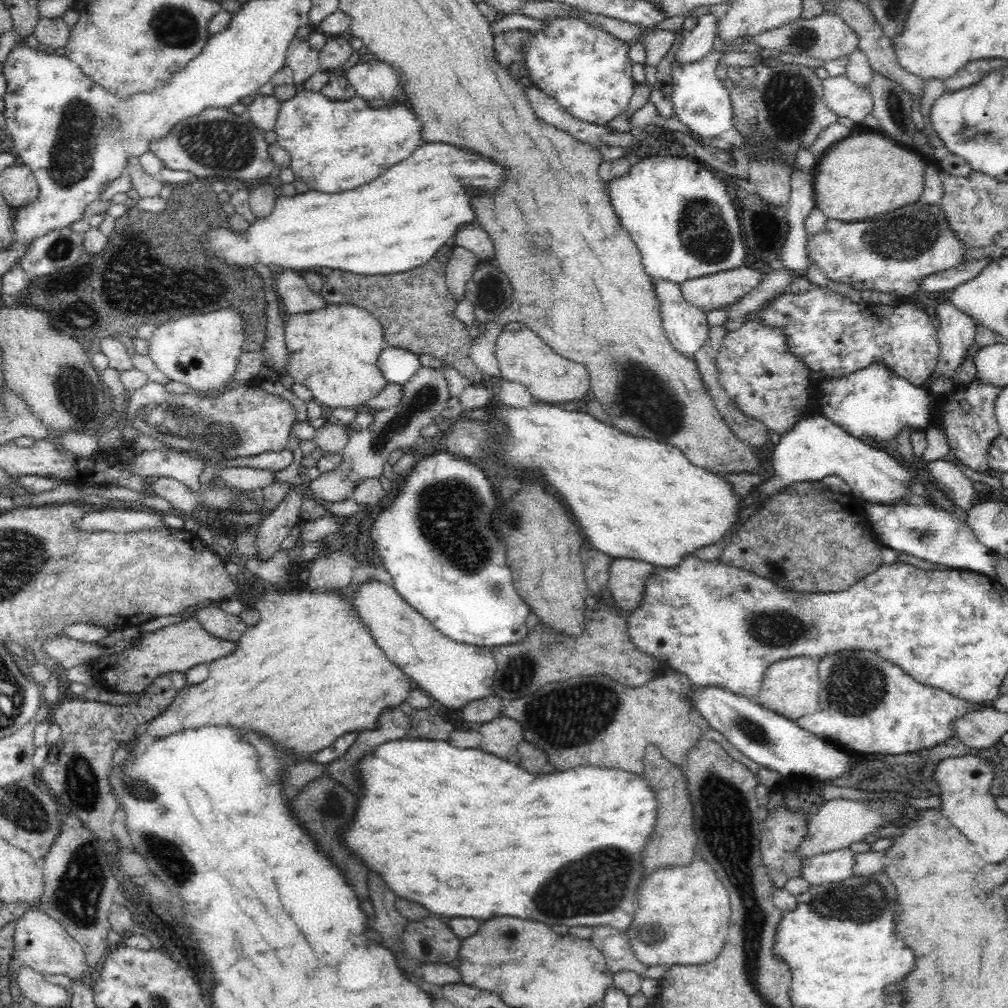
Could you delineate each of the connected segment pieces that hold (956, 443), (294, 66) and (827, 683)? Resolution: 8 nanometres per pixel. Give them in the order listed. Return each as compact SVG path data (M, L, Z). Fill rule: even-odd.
M970 384L950 392L942 406L936 406L936 418L930 424L936 423L944 427L948 444L954 458L964 466L968 466L976 474L988 474L989 448L992 442L1000 435L999 426L995 417L994 403L1001 392L1000 385Z
M297 38L287 48L285 64L293 70L293 82L296 84L303 83L322 70L320 51L314 50L308 40Z
M842 649L838 653L830 653L819 660L818 670L821 684L818 710L801 716L795 723L806 732L832 741L846 752L852 751L854 754L901 755L933 747L952 738L950 723L954 718L978 709L973 702L954 697L944 689L922 685L892 661L885 660L878 653L866 652L865 649Z

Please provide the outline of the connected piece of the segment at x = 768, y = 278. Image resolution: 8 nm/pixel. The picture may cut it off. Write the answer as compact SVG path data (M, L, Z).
M788 269L765 274L754 290L744 294L737 302L725 306L730 311L730 320L724 327L730 332L739 329L746 322L745 316L748 313L761 309L769 300L788 290L791 284L796 284L796 280L802 280L804 276L805 272L794 273Z

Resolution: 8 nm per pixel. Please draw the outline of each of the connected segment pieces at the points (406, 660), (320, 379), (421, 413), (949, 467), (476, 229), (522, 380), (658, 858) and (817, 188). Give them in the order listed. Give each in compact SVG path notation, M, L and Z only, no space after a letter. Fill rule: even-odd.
M362 582L354 588L352 597L358 617L370 626L370 634L390 664L397 665L434 701L450 708L462 708L474 700L493 695L496 663L490 648L460 644L438 633L425 616L404 601L388 582Z
M324 303L319 309L291 314L284 323L284 330L289 352L288 372L294 382L308 387L316 403L325 404L331 409L354 408L358 404L368 404L385 386L385 377L381 376L377 364L378 355L384 347L383 327L379 319L367 310L352 303Z
M427 366L418 367L416 372L401 384L401 397L395 405L372 413L372 423L364 428L356 427L353 434L347 436L341 450L341 461L330 470L322 473L315 481L308 482L309 488L320 500L330 504L348 500L354 489L368 478L377 479L382 475L382 466L394 450L413 449L416 441L423 436L421 430L434 423L441 416L450 400L448 381L443 370Z
M953 461L934 462L931 464L931 472L936 476L941 484L945 484L948 490L952 490L952 500L954 504L958 504L966 511L973 506L974 498L978 496L972 488L972 480L968 478L960 465L956 465Z
M474 222L458 225L450 242L456 247L473 252L479 260L494 260L490 237Z
M530 327L515 331L502 331L496 342L496 357L499 362L500 379L519 382L534 400L545 403L574 402L590 398L589 374L579 362L559 356Z
M647 745L643 752L643 772L640 774L652 787L657 799L657 816L653 838L642 850L644 878L658 868L668 865L689 865L696 851L697 837L693 830L693 803L686 789L687 783L682 768L661 756L656 745Z
M852 133L830 148L820 164L814 170L814 196L818 211L829 220L846 222L864 221L872 216L878 216L878 212L892 212L894 208L902 208L902 204L910 204L910 200L920 200L922 196L922 184L926 174L926 162L917 152L906 152L886 138L881 133Z

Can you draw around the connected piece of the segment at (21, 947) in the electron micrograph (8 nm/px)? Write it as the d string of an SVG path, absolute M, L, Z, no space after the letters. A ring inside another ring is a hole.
M26 911L18 920L12 933L12 952L7 962L8 984L16 980L20 968L32 968L38 974L64 974L71 982L82 982L90 976L90 967L81 944L78 944L64 928L50 921L40 911Z

